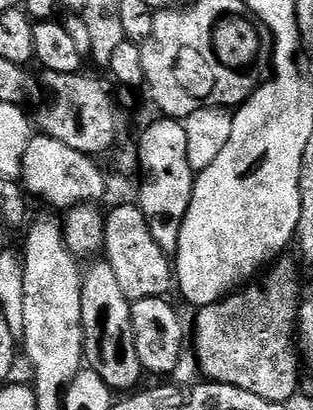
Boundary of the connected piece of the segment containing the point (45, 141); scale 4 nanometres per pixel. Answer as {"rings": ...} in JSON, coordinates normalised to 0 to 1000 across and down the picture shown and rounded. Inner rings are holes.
{"rings":[[[134,324],[115,327],[93,344],[93,363],[73,385],[73,422],[67,429],[70,454],[89,478],[125,485],[153,485],[176,505],[224,510],[256,500],[291,500],[342,466],[342,437],[329,429],[329,417],[313,407],[307,390],[272,373],[246,373],[246,363],[220,363],[220,354],[204,354],[195,344],[169,344],[169,334]]]}

